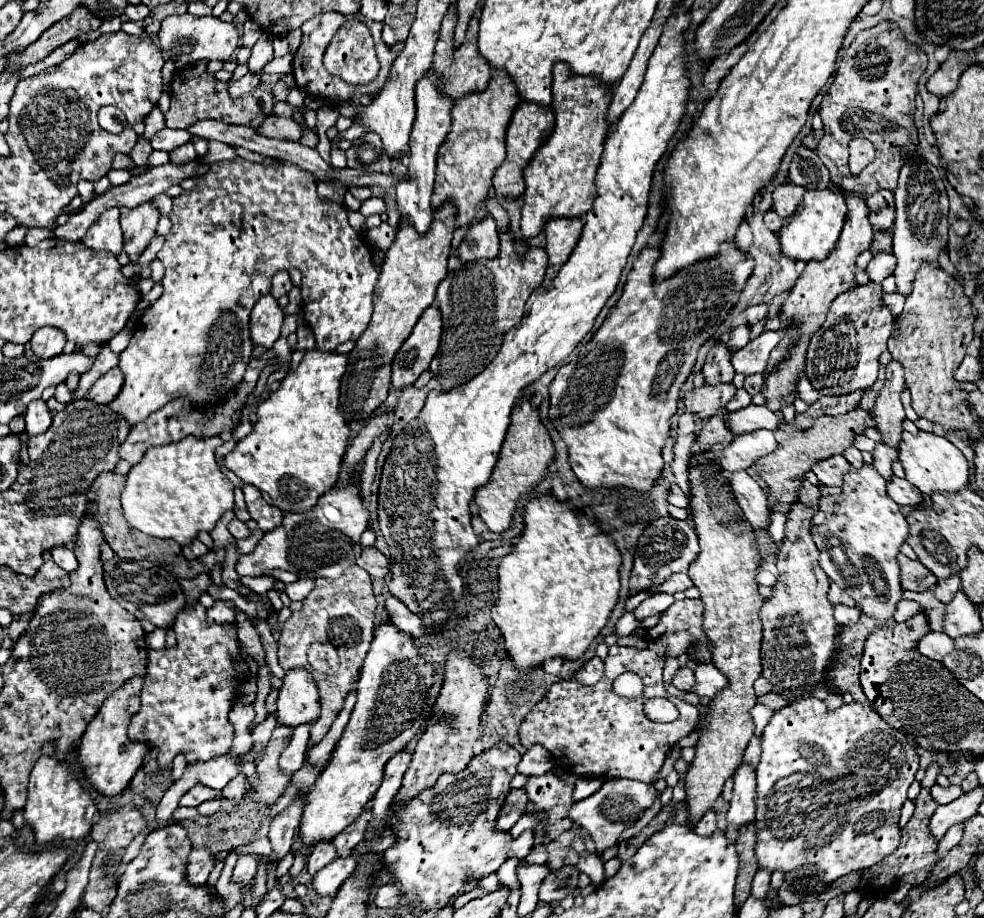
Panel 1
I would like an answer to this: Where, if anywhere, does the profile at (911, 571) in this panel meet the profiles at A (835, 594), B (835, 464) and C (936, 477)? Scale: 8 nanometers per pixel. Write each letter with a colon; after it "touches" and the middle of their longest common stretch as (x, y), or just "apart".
A: apart
B: apart
C: apart

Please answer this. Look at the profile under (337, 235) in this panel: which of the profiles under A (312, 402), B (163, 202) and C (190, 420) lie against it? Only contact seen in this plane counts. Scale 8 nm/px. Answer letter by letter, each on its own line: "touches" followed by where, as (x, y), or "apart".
A: touches (325, 351)
B: touches (171, 208)
C: touches (166, 403)

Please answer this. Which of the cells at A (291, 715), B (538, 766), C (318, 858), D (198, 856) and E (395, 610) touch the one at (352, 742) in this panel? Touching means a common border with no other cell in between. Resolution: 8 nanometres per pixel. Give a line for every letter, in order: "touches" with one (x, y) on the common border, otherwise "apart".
A: apart
B: apart
C: touches (318, 844)
D: apart
E: touches (399, 628)

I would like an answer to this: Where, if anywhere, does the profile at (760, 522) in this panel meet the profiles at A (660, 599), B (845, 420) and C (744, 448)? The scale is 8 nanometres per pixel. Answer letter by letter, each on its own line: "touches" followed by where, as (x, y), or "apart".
A: apart
B: touches (769, 502)
C: touches (737, 470)

